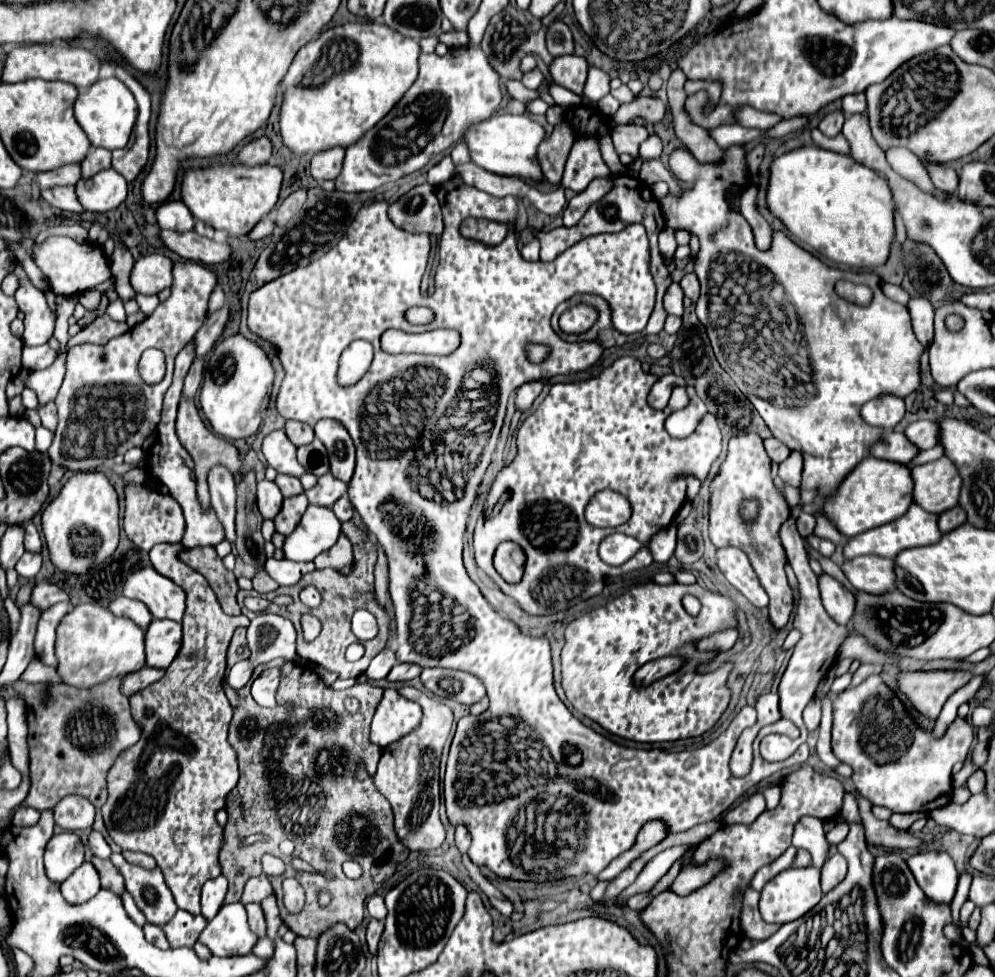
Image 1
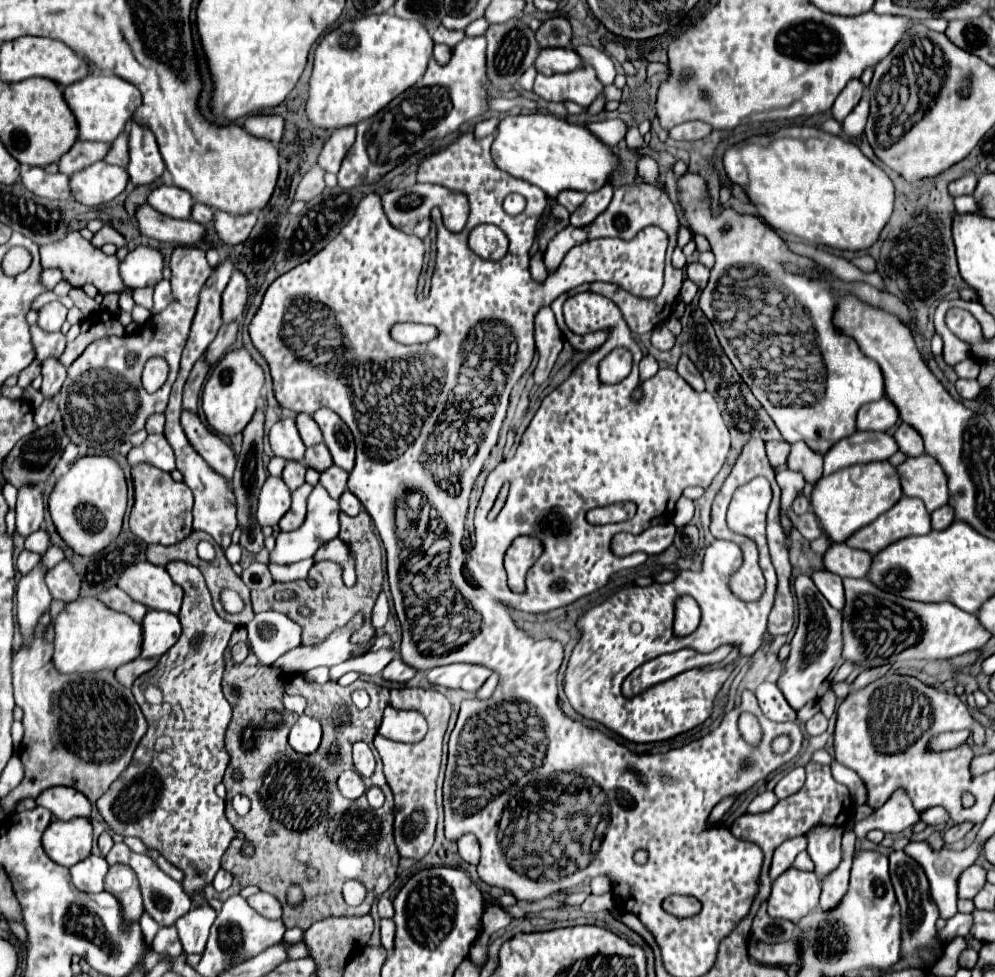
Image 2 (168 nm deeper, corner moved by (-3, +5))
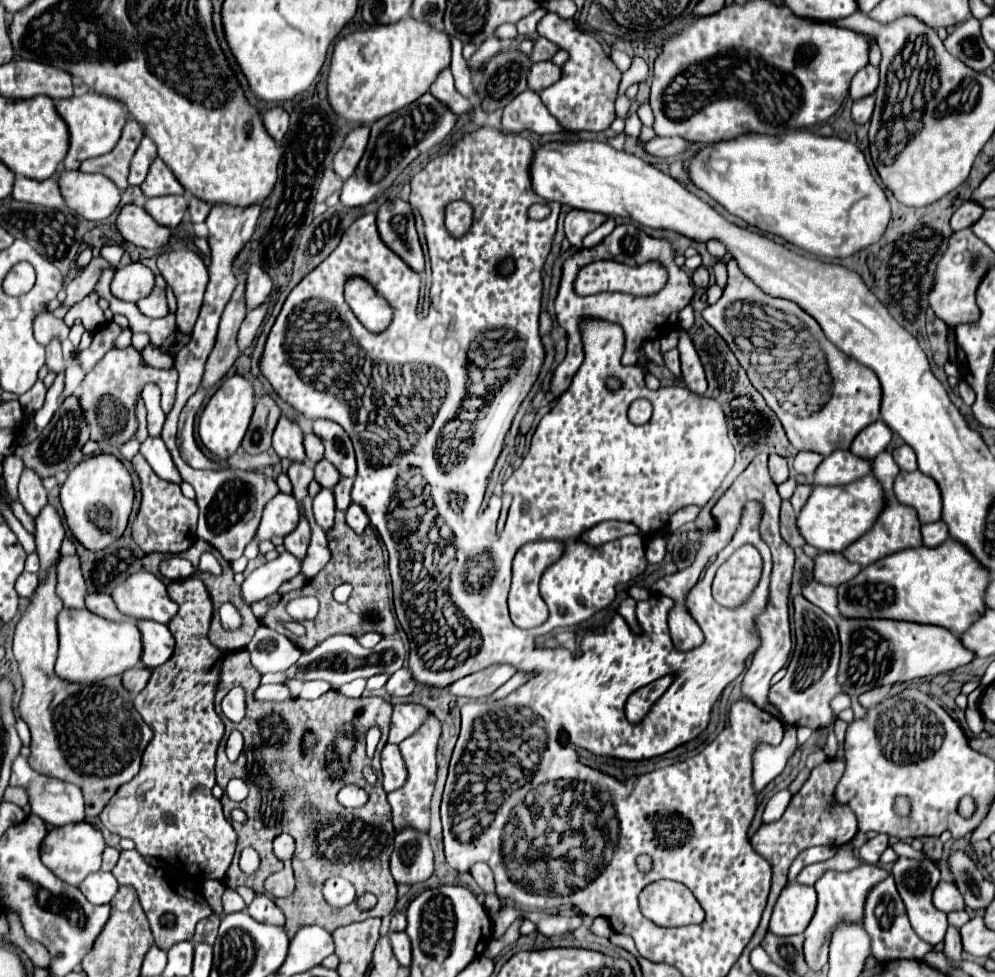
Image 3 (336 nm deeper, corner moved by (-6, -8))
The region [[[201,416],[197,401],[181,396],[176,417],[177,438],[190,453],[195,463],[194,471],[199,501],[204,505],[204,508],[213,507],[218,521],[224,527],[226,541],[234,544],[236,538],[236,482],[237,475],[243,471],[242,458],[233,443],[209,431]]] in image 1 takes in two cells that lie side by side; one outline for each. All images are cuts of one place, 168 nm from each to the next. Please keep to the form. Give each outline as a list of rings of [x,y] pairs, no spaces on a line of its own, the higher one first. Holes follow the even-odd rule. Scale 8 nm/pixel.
[[[181,396],[176,417],[176,434],[179,441],[181,441],[185,449],[187,449],[187,452],[193,458],[197,481],[197,496],[201,504],[204,505],[204,508],[208,508],[210,506],[210,493],[207,484],[207,472],[214,465],[220,464],[229,468],[234,475],[239,475],[240,471],[243,471],[243,465],[237,447],[233,443],[226,441],[220,435],[209,431],[205,423],[203,423],[201,416],[197,401],[186,398],[186,396]]]
[[[214,465],[207,472],[210,506],[224,527],[226,541],[234,544],[236,538],[236,482],[237,475],[224,465]]]

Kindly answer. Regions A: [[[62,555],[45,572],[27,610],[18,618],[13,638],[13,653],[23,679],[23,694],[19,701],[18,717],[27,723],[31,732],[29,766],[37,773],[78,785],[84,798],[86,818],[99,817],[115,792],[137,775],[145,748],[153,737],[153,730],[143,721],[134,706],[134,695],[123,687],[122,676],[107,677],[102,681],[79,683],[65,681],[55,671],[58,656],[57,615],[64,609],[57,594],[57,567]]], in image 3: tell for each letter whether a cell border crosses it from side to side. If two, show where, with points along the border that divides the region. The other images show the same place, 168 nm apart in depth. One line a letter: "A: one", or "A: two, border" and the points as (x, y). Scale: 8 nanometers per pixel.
A: one

